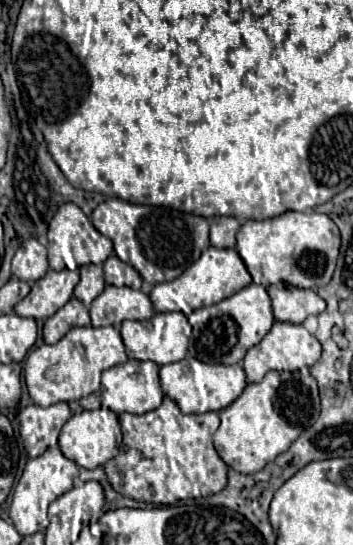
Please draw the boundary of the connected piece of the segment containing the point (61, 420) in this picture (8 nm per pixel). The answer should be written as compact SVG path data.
M65 402L53 406L27 406L19 412L21 438L31 458L41 456L49 446L57 444L59 430L71 418L71 410Z

